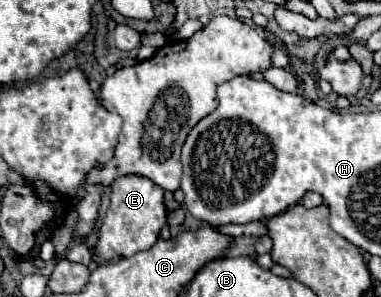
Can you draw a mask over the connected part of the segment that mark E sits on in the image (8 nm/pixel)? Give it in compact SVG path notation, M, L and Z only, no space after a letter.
M136 175L118 177L112 183L110 207L108 207L106 219L100 227L100 239L96 243L96 255L102 261L116 261L120 257L130 257L138 251L150 249L158 241L164 225L166 225L164 189L146 177L136 177Z

